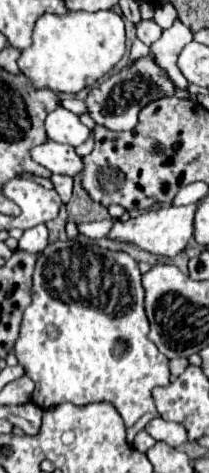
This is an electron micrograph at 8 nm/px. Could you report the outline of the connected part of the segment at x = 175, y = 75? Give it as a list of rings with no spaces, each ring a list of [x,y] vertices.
[[[176,20],[168,30],[164,30],[164,34],[150,46],[150,56],[154,58],[154,62],[168,74],[168,78],[182,90],[186,90],[188,82],[182,76],[176,60],[180,50],[192,40],[192,32],[180,22]]]

